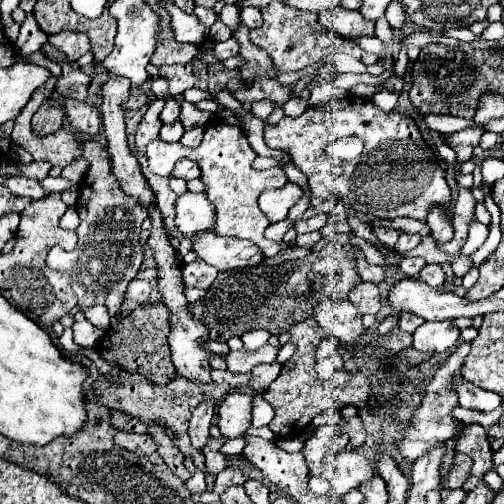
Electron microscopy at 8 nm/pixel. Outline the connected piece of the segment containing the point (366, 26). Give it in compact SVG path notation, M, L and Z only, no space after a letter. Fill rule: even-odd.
M344 7L320 11L318 23L326 29L332 29L332 31L344 35L344 37L374 35L374 21L368 21L358 11L350 11L350 9L344 9Z

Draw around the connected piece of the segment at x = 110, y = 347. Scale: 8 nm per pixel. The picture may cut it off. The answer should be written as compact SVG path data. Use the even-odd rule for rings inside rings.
M148 303L142 305L140 309L134 309L128 317L120 319L116 327L110 327L102 337L98 351L104 357L104 361L116 363L126 371L140 373L150 383L166 385L174 373L166 337L168 337L168 309L164 309L164 303L156 303L156 305Z

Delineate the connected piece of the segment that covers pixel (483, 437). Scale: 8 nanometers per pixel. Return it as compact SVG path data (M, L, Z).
M478 423L464 427L462 435L456 439L456 451L470 455L474 461L472 469L462 485L462 489L468 491L492 467L492 447L490 447L490 439L488 439L484 427Z

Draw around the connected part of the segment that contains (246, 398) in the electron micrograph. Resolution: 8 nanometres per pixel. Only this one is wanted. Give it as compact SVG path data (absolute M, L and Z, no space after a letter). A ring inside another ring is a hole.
M230 393L218 407L218 427L226 437L242 437L252 419L252 397L246 393Z

